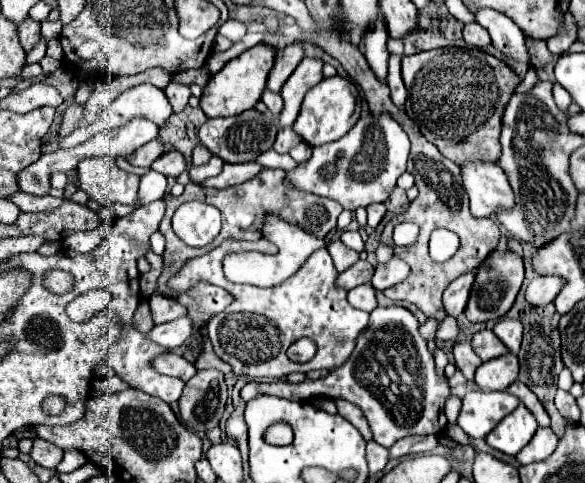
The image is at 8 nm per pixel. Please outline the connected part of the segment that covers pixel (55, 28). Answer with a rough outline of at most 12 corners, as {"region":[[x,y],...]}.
{"region":[[45,20],[41,24],[43,38],[59,38],[61,22]]}

